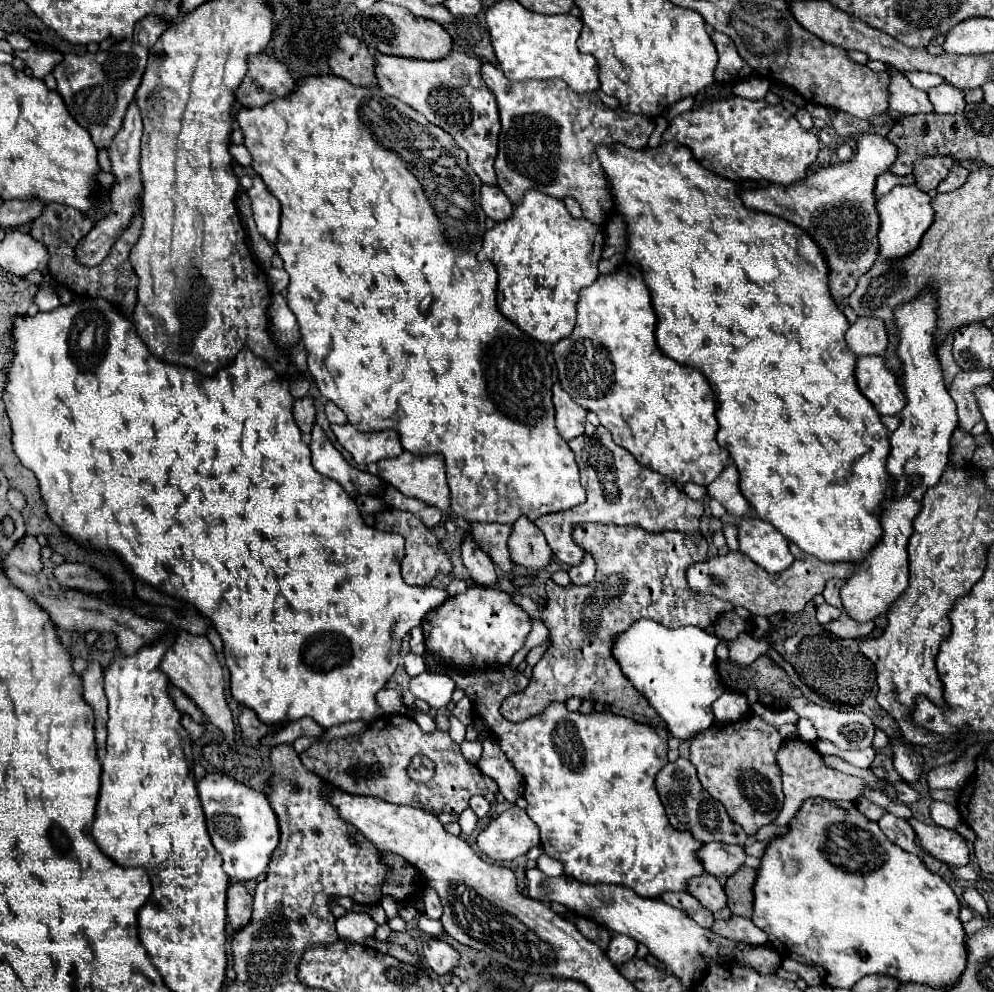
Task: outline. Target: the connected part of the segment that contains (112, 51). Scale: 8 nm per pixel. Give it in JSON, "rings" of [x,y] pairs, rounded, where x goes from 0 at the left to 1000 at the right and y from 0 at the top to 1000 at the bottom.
{"rings":[[[121,41],[119,45],[115,45],[107,51],[87,53],[87,55],[66,55],[64,61],[60,66],[56,66],[56,70],[52,72],[52,76],[58,82],[58,94],[62,96],[68,114],[74,118],[74,122],[80,128],[85,128],[93,136],[93,142],[95,142],[99,152],[109,150],[113,140],[121,132],[123,122],[125,122],[125,114],[127,114],[131,102],[135,100],[137,90],[143,82],[147,61],[149,61],[149,49],[143,49],[139,43],[133,43],[133,41]]]}

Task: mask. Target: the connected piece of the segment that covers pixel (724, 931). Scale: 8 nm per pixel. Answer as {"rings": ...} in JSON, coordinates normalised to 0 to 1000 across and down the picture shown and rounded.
{"rings":[[[736,922],[732,928],[718,928],[714,936],[726,945],[751,953],[761,953],[761,949],[773,949],[773,943],[767,936],[763,936],[755,926],[746,926],[742,922]]]}

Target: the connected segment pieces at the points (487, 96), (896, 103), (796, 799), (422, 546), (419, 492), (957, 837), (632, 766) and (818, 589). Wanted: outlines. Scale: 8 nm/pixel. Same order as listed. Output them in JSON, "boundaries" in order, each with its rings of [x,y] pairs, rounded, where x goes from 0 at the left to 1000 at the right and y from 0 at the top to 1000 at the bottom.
{"boundaries":[[[[376,51],[376,76],[380,88],[410,104],[425,114],[433,124],[451,132],[459,144],[471,154],[471,164],[489,186],[501,186],[497,174],[497,160],[503,136],[503,118],[497,94],[483,78],[485,61],[477,55],[453,51],[447,59],[427,61],[412,57],[394,57]]],[[[895,68],[895,102],[893,102],[893,116],[905,118],[905,116],[920,116],[920,114],[936,114],[938,104],[934,102],[934,96],[926,90],[920,90],[911,76],[899,68]]],[[[789,745],[781,759],[781,771],[787,779],[787,789],[789,789],[789,799],[791,799],[789,816],[785,818],[785,822],[781,826],[781,830],[785,834],[791,834],[793,828],[799,824],[801,816],[807,811],[807,807],[815,805],[815,803],[827,803],[833,807],[863,807],[869,803],[869,795],[881,795],[881,793],[875,793],[865,783],[857,783],[857,781],[845,779],[841,775],[835,775],[827,767],[827,761],[821,757],[821,753],[807,745]]],[[[386,513],[382,517],[378,517],[378,527],[376,531],[382,533],[382,535],[394,535],[394,537],[402,537],[406,543],[408,543],[408,559],[404,564],[404,584],[410,588],[410,590],[416,590],[416,592],[427,592],[431,590],[437,580],[443,576],[443,578],[453,578],[455,576],[455,566],[453,566],[453,559],[445,553],[443,545],[437,541],[437,537],[423,525],[423,521],[410,517],[410,515],[402,515],[402,513]]],[[[404,455],[400,461],[392,461],[380,467],[380,479],[388,487],[396,489],[400,495],[414,499],[431,509],[441,511],[443,515],[449,515],[453,511],[453,493],[449,489],[449,471],[445,459],[414,459],[410,455]]],[[[915,826],[915,832],[922,838],[922,842],[926,844],[928,856],[934,858],[938,864],[942,864],[954,872],[960,872],[960,874],[974,870],[976,858],[974,858],[972,846],[966,840],[962,840],[960,836],[932,832],[922,826]]],[[[439,662],[429,664],[429,674],[433,678],[453,682],[459,693],[473,703],[475,717],[491,729],[505,759],[527,783],[531,822],[543,836],[543,848],[563,848],[563,860],[559,860],[559,866],[567,872],[569,882],[596,892],[630,892],[644,904],[664,904],[670,898],[690,898],[690,888],[708,878],[700,868],[704,848],[700,848],[694,840],[684,840],[674,834],[668,811],[658,793],[662,777],[672,769],[672,735],[640,729],[638,725],[616,717],[596,717],[592,721],[584,717],[573,719],[567,709],[551,709],[539,723],[515,731],[503,723],[501,715],[507,703],[523,698],[531,691],[532,684],[521,674],[513,674],[511,670],[493,670],[487,676],[461,676],[447,670]]],[[[732,557],[728,561],[714,561],[708,568],[700,568],[690,576],[692,590],[704,598],[714,598],[722,604],[734,606],[740,612],[753,614],[757,620],[775,622],[779,618],[805,618],[819,600],[827,598],[829,588],[837,582],[853,584],[859,578],[857,568],[829,568],[821,561],[801,564],[787,578],[773,578],[755,561],[742,557]]]]}

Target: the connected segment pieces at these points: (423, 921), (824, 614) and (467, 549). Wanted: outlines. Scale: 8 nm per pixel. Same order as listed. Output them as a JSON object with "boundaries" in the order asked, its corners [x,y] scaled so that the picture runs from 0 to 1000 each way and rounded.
{"boundaries":[[[[423,920],[421,934],[423,934],[427,941],[437,943],[437,945],[445,943],[445,939],[447,939],[447,936],[445,936],[445,930],[443,930],[443,928],[437,928],[437,926],[433,926],[433,924],[429,924],[429,920]]],[[[829,608],[827,612],[823,612],[823,616],[821,616],[821,622],[823,622],[823,626],[827,628],[827,630],[831,630],[831,628],[835,628],[835,626],[839,626],[839,624],[843,624],[845,622],[845,614],[841,614],[841,612],[837,612],[837,610],[833,610],[833,608]]],[[[469,539],[465,547],[465,564],[469,574],[473,576],[473,582],[489,592],[495,592],[499,588],[499,576],[495,570],[495,564],[481,551],[475,539]]]]}

